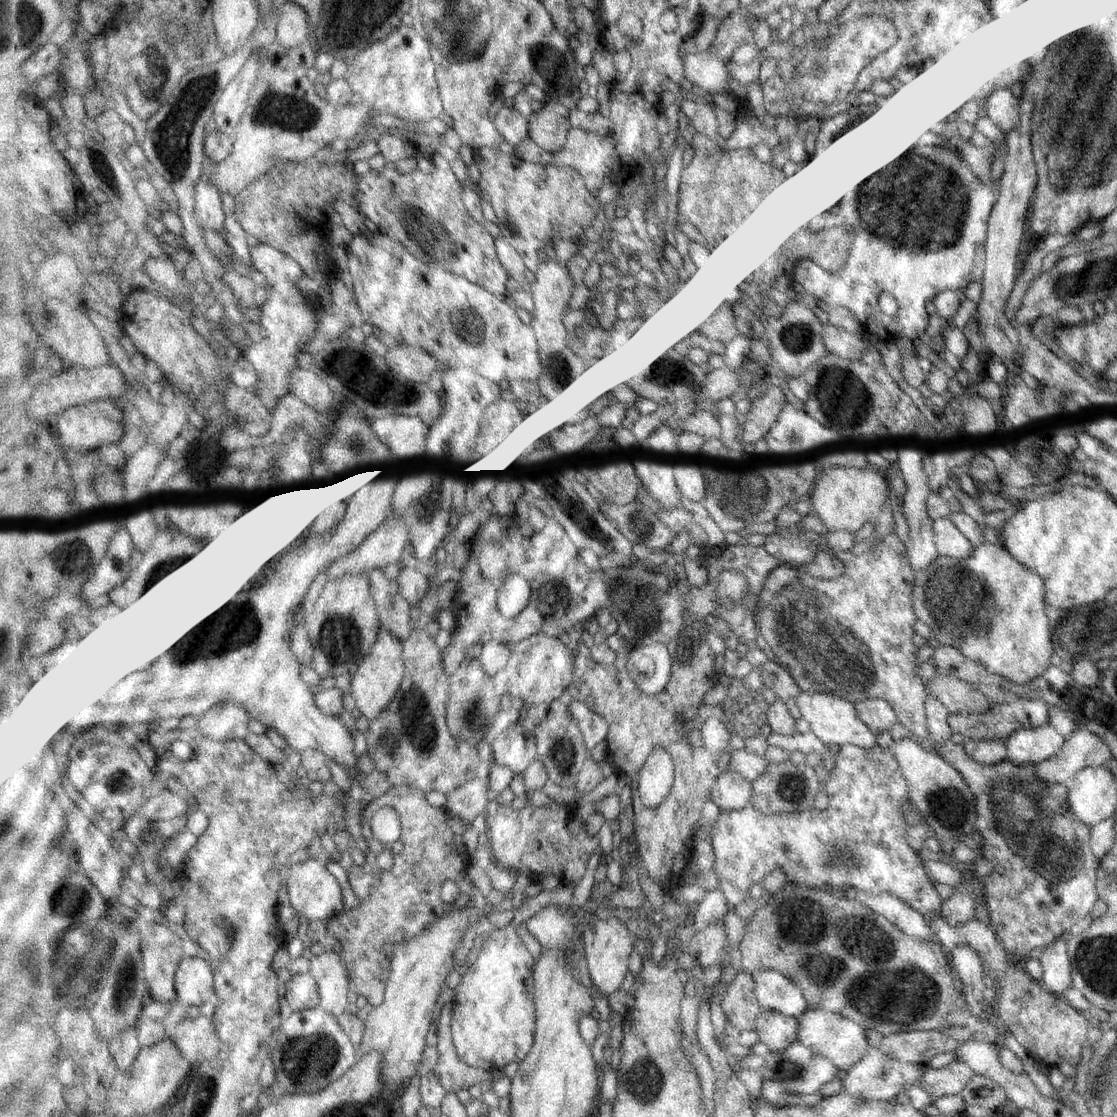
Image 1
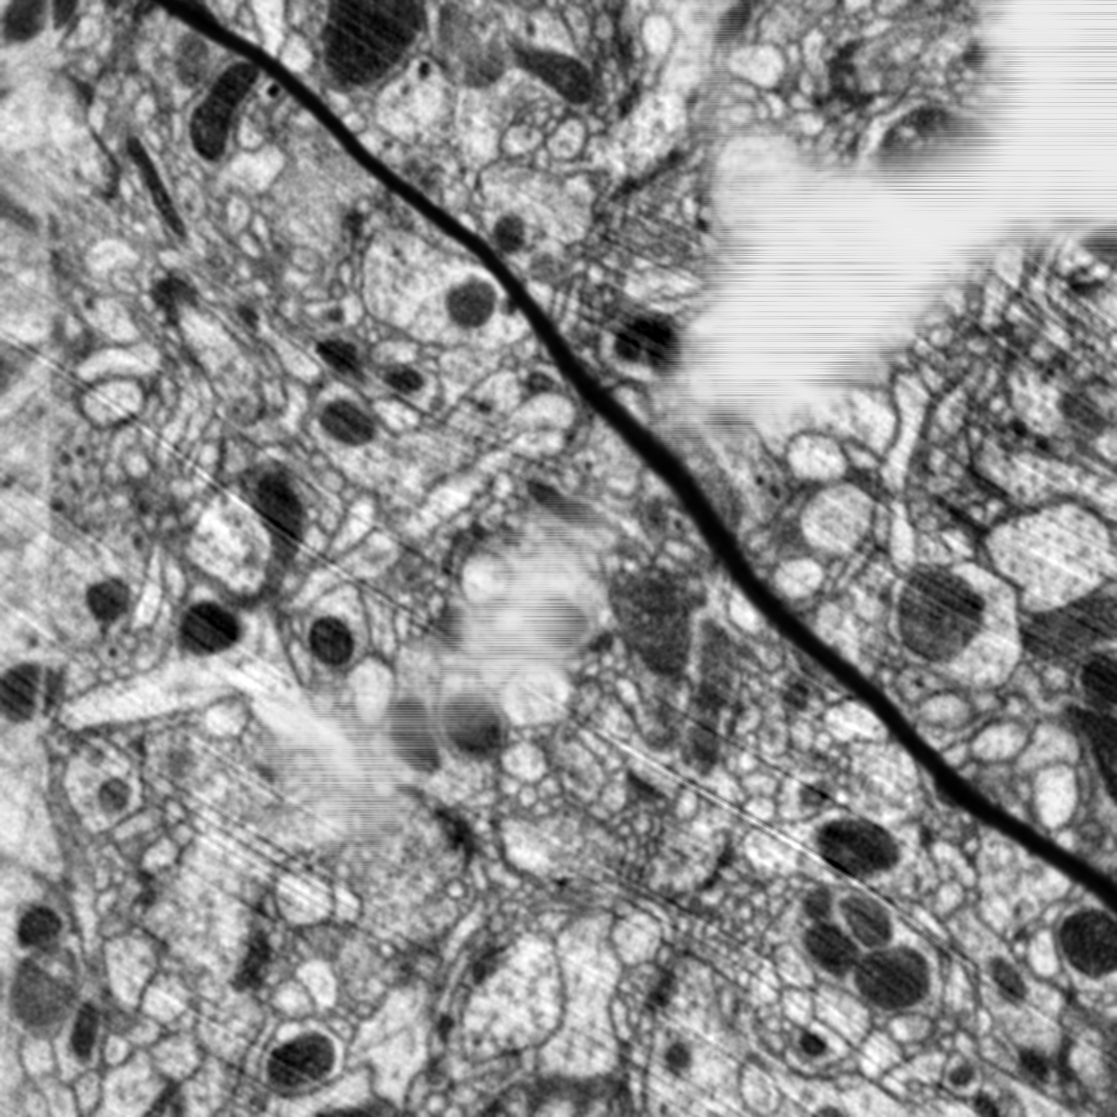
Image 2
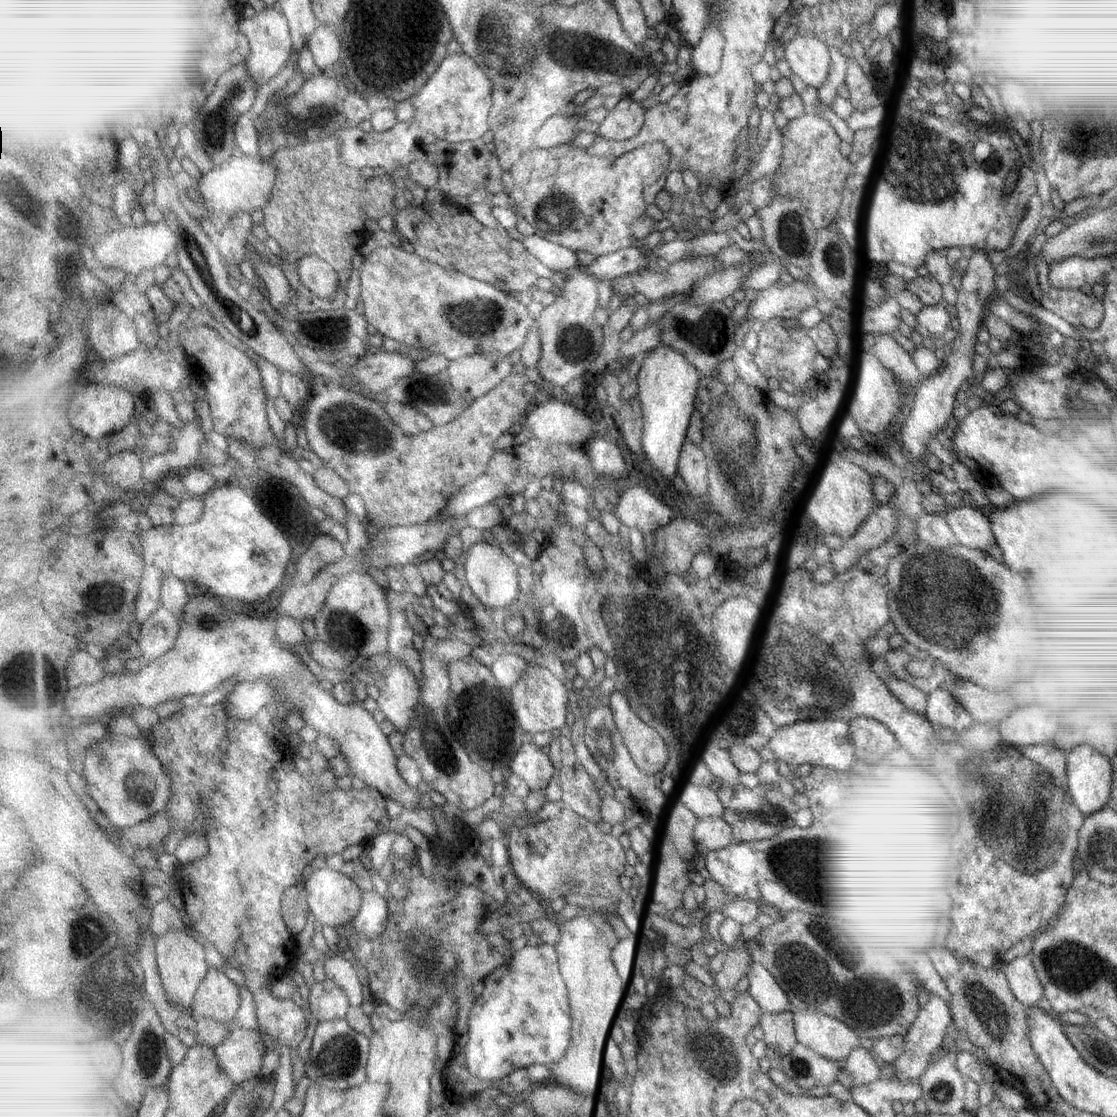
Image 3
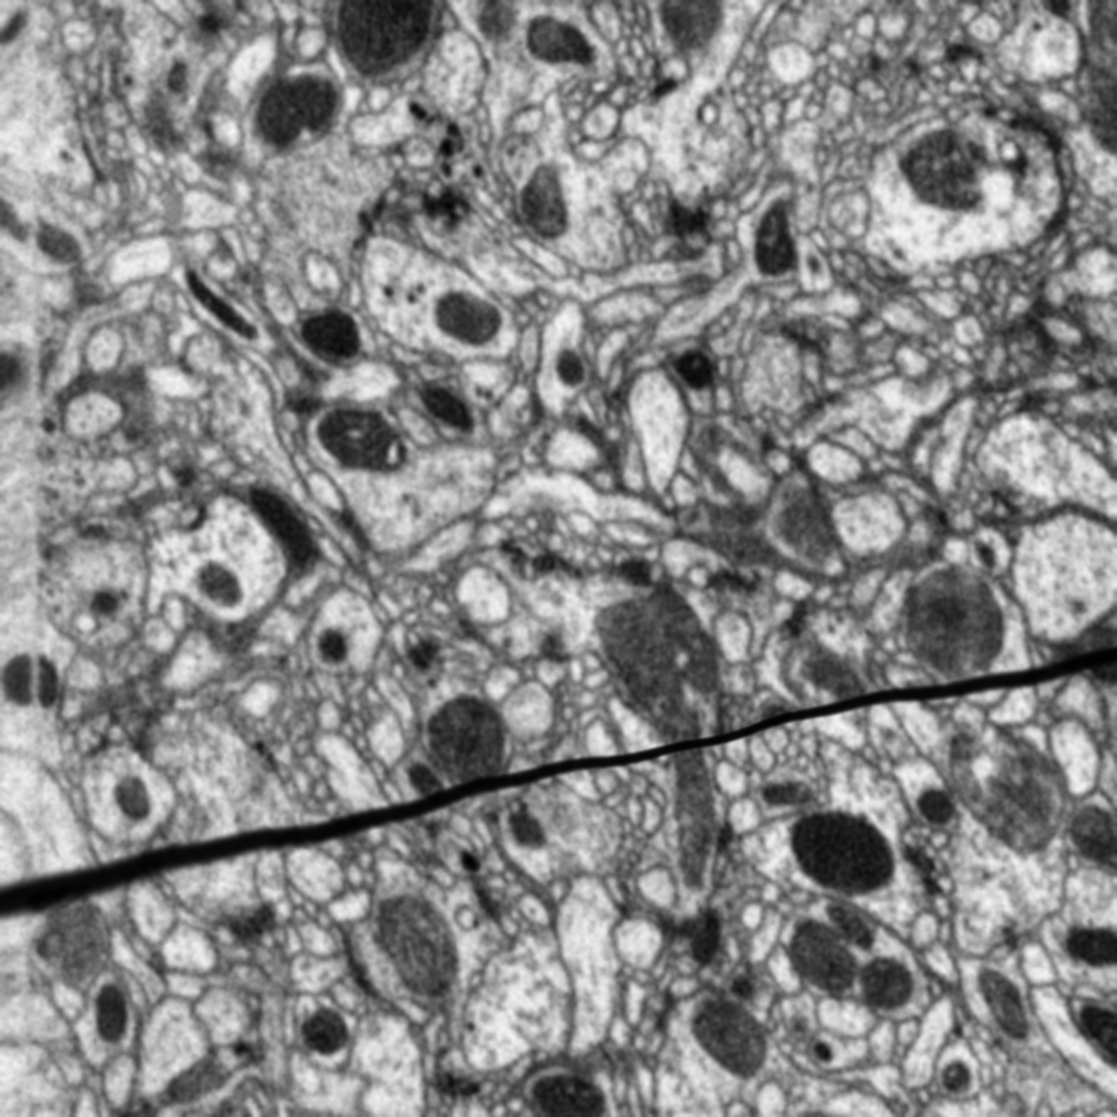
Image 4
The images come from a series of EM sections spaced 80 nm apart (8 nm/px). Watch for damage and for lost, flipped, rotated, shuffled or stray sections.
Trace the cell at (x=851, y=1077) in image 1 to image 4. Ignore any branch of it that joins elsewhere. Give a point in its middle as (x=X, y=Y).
(x=883, y=1040)

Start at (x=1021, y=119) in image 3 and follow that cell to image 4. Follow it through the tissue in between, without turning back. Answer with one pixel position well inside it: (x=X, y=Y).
(x=1055, y=104)

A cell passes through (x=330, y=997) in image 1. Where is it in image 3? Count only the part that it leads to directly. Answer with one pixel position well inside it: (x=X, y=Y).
(x=341, y=972)

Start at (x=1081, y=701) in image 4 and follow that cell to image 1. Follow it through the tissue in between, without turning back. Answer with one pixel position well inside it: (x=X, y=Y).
(x=1085, y=750)

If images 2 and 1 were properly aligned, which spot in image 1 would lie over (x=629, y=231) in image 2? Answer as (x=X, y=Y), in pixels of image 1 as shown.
(x=628, y=238)

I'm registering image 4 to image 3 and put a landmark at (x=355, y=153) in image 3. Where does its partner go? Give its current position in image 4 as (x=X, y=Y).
(x=348, y=138)

